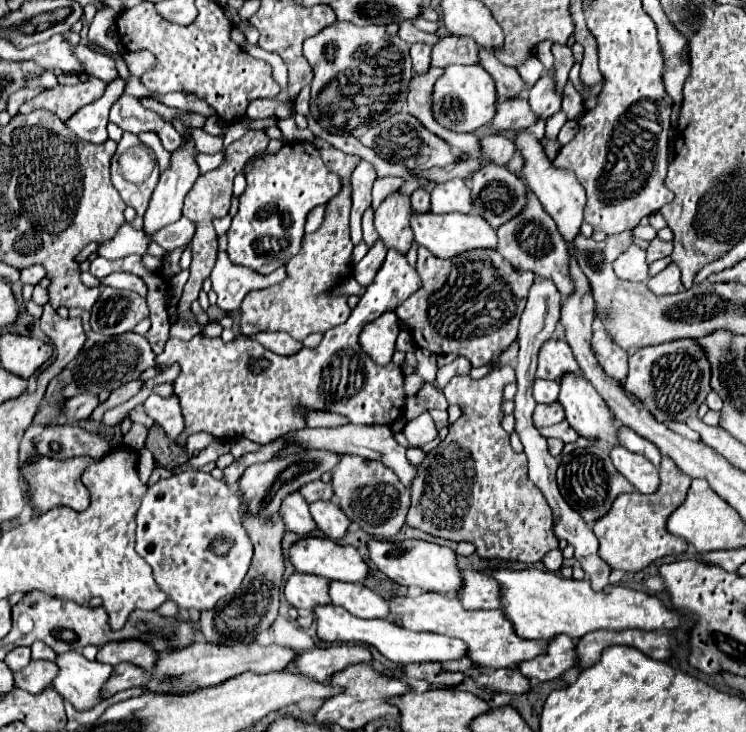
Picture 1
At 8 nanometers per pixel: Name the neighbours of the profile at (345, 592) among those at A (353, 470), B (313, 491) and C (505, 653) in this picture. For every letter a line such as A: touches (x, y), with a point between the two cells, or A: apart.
A: apart
B: apart
C: touches (388, 608)

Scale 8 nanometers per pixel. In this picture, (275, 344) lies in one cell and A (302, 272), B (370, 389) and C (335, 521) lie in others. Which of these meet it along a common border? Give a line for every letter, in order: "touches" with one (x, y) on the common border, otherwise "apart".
A: touches (276, 331)
B: touches (273, 351)
C: apart

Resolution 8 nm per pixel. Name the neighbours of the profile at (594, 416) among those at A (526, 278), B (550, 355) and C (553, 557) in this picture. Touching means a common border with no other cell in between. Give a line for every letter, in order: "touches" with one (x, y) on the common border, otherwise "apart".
A: apart
B: touches (568, 372)
C: apart

